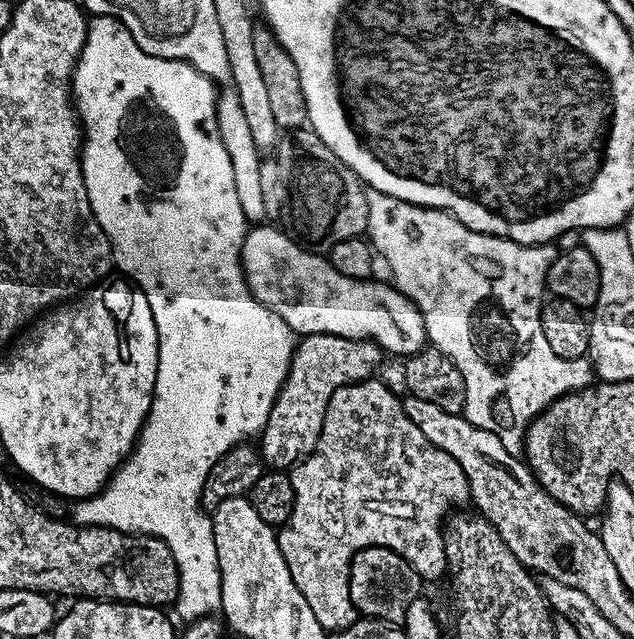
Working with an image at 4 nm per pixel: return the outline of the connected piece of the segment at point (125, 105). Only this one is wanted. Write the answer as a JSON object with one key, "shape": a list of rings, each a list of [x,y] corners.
{"shape":[[[94,16],[89,21],[86,29],[86,41],[82,47],[82,53],[78,55],[78,62],[74,65],[74,74],[72,77],[72,103],[76,109],[76,115],[80,121],[81,127],[84,129],[84,139],[80,145],[80,159],[82,161],[82,177],[84,178],[84,186],[88,190],[88,202],[92,206],[92,214],[96,218],[96,222],[100,222],[100,226],[104,230],[104,234],[110,243],[110,255],[113,263],[116,265],[125,279],[131,281],[134,287],[139,288],[148,298],[148,306],[152,310],[152,318],[156,322],[156,330],[158,331],[158,369],[156,370],[156,382],[154,383],[154,397],[152,398],[152,406],[150,412],[146,415],[146,424],[142,428],[142,433],[138,436],[138,442],[133,452],[123,460],[121,466],[117,468],[106,481],[105,488],[95,496],[87,496],[86,499],[77,501],[73,505],[74,516],[73,523],[79,526],[95,524],[101,528],[115,528],[121,532],[141,532],[144,536],[155,536],[163,540],[168,546],[168,550],[172,550],[172,558],[176,558],[176,566],[178,567],[178,599],[176,601],[176,609],[178,608],[177,619],[182,622],[191,620],[199,620],[202,616],[209,616],[217,613],[222,607],[222,575],[220,574],[220,566],[218,565],[218,555],[216,554],[216,538],[214,537],[214,522],[211,513],[203,508],[200,501],[202,499],[202,487],[208,478],[208,474],[212,470],[212,466],[219,458],[228,450],[232,450],[240,443],[249,441],[251,438],[257,437],[262,429],[266,427],[268,418],[274,413],[274,402],[278,398],[278,392],[284,386],[286,375],[290,369],[290,363],[294,357],[294,349],[296,347],[296,333],[288,326],[288,322],[284,322],[284,318],[280,318],[280,314],[276,314],[262,300],[258,300],[250,293],[250,288],[246,284],[246,275],[242,269],[242,243],[248,231],[248,221],[244,210],[240,210],[240,197],[236,195],[236,178],[232,178],[232,161],[228,159],[228,150],[224,150],[224,142],[220,142],[220,134],[218,133],[218,123],[216,122],[216,106],[218,105],[218,92],[216,91],[215,81],[210,80],[204,74],[200,74],[190,64],[185,64],[182,60],[165,60],[159,56],[148,54],[143,48],[134,41],[132,34],[126,27],[123,26],[121,20],[116,20],[112,16]]]}

